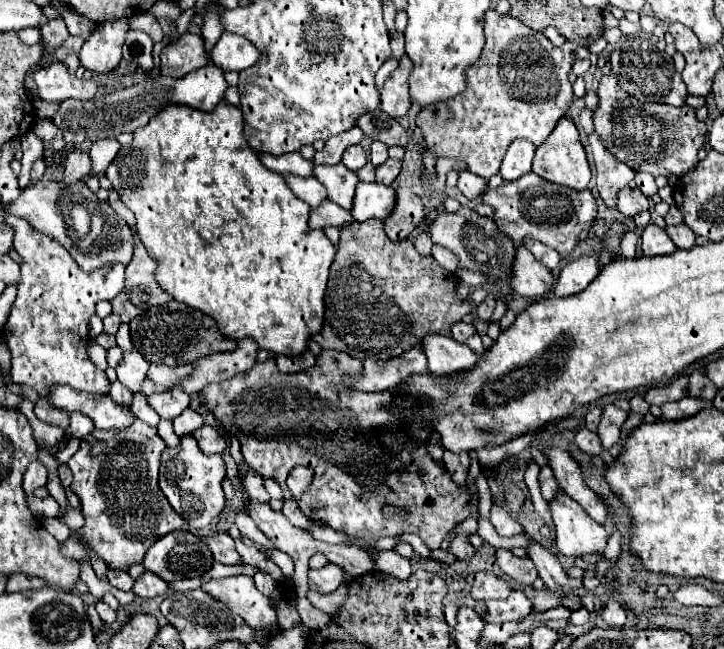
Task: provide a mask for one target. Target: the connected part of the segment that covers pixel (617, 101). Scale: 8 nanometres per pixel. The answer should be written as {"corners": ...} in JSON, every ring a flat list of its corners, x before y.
{"corners":[[613,74,601,78,597,96,599,104,593,112,595,132,599,134,603,146,635,172,649,172,653,176,681,176,699,162,697,152,705,144,707,126,705,122,697,122,693,108,675,108,655,102,641,104,637,98,619,88,619,80]]}

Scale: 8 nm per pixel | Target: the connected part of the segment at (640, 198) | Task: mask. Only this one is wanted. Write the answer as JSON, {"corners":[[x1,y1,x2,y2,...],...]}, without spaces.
{"corners":[[623,188,617,194,617,210,623,216,635,216,639,210,647,210,649,208,649,200,641,194,639,188]]}

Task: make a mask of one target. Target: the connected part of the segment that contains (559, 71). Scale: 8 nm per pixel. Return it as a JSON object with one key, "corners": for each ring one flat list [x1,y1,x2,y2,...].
{"corners":[[495,10,485,12,485,38,487,42,479,60,467,70,467,90,457,98,423,108,417,116,417,126,421,128,427,148,435,158,445,156,461,160,467,164,469,172,491,178,499,172,501,160,515,138,525,138,539,146,551,134,557,120,565,116,573,100,573,88,567,80,569,68,575,60,589,58,589,50,575,42,565,42,557,48,541,32,521,24,509,14,497,14]]}

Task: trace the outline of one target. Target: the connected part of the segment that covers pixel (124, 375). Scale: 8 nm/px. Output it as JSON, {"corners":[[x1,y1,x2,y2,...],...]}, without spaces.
{"corners":[[131,350,131,352,123,354,123,360,119,362,119,366,115,370,117,370,119,382,123,386,127,386,131,392,139,392,145,376,147,376,149,362,137,350]]}

